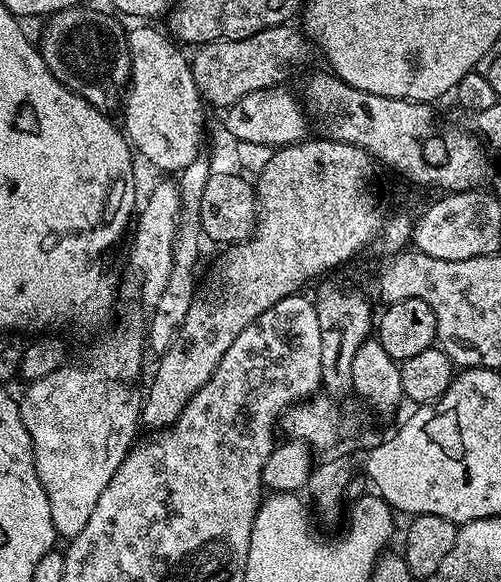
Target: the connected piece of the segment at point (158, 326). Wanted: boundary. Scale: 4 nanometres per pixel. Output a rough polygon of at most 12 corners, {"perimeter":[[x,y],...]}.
{"perimeter":[[214,165],[179,170],[174,263],[150,310],[146,345],[160,355],[190,311],[196,264],[214,249],[202,195]]}

